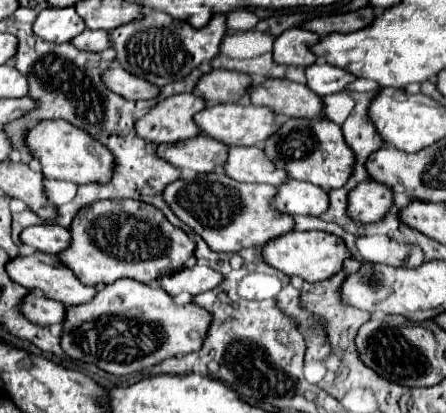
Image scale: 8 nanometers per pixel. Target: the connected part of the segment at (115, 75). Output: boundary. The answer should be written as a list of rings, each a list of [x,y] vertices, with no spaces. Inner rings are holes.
[[[111,66],[109,70],[105,70],[105,74],[101,78],[103,78],[105,86],[109,86],[109,90],[113,90],[115,94],[119,94],[127,100],[149,100],[159,94],[157,86],[129,74],[121,66]]]

